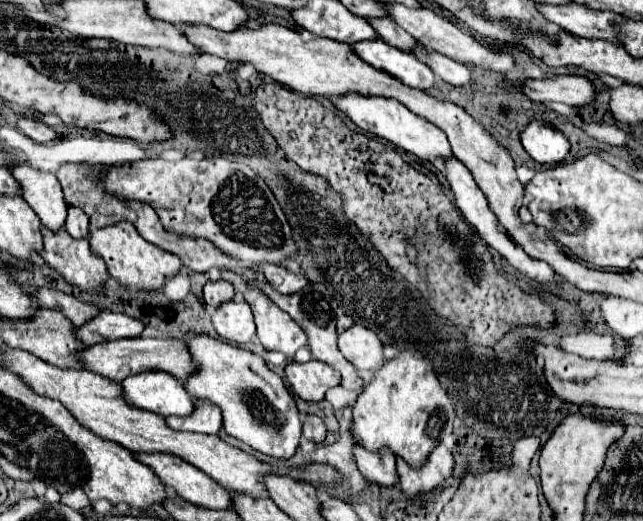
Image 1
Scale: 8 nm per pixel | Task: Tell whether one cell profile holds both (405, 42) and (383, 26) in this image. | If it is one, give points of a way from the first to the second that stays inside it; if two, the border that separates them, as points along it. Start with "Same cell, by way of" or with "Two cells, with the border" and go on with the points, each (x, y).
Same cell, by way of (403, 41)

